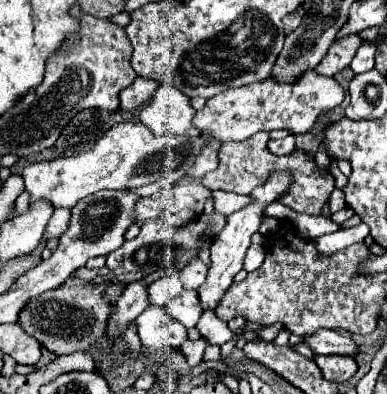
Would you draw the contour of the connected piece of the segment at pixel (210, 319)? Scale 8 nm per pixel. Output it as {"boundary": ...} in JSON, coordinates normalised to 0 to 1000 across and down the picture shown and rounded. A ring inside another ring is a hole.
{"boundary":[[[527,789],[506,830],[517,835],[522,855],[537,860],[543,876],[579,876],[584,865],[610,855],[610,845],[589,830],[589,820],[563,810],[553,789]]]}

